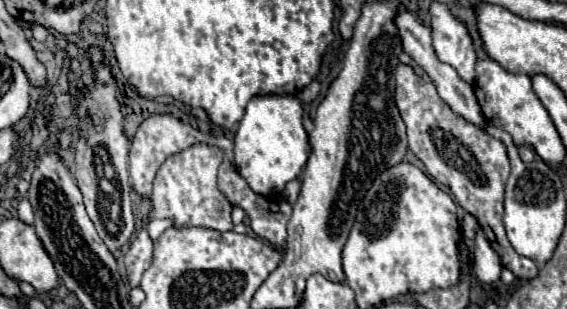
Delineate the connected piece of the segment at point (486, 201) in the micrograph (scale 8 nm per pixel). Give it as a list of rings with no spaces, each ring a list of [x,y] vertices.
[[[400,65],[396,69],[396,105],[408,129],[410,151],[426,165],[428,173],[450,187],[452,195],[464,211],[474,215],[480,227],[490,227],[490,241],[502,259],[502,265],[510,269],[520,281],[536,277],[538,267],[532,259],[518,255],[504,231],[502,211],[504,211],[504,187],[510,175],[510,161],[506,155],[506,145],[488,135],[486,131],[474,127],[460,119],[438,95],[434,83],[418,77],[410,65]]]

